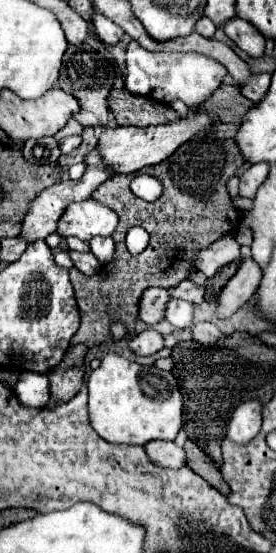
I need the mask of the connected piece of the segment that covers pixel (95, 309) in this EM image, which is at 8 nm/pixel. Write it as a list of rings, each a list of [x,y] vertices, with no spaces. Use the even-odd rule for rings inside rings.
[[[221,84],[215,94],[199,106],[199,112],[209,112],[215,118],[213,130],[209,134],[195,136],[161,164],[147,166],[135,174],[109,178],[93,192],[93,198],[97,202],[109,206],[119,214],[119,226],[111,236],[117,250],[115,258],[109,264],[103,264],[95,276],[83,276],[77,272],[77,268],[71,268],[71,284],[75,288],[75,298],[81,314],[81,326],[71,340],[73,346],[85,344],[87,348],[95,348],[101,344],[117,342],[111,334],[113,322],[125,324],[127,336],[131,336],[139,316],[139,300],[145,288],[171,288],[183,282],[185,278],[189,278],[191,270],[195,270],[197,252],[209,248],[215,240],[225,238],[237,230],[241,212],[231,202],[227,182],[245,166],[245,158],[235,140],[239,126],[233,122],[225,122],[223,118],[243,118],[245,112],[249,112],[253,106],[255,104],[247,100],[237,86]],[[139,174],[155,176],[163,184],[163,194],[159,200],[145,202],[131,192],[129,184]],[[133,226],[145,228],[151,236],[147,250],[139,256],[129,254],[125,246],[125,234]]]

